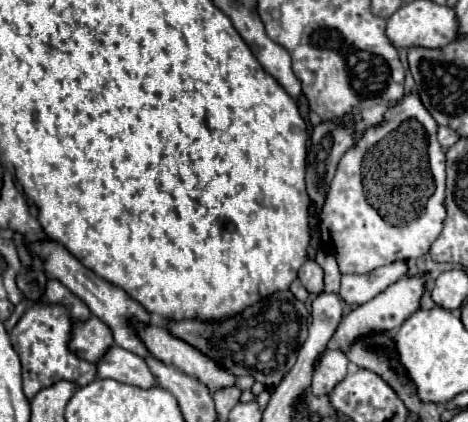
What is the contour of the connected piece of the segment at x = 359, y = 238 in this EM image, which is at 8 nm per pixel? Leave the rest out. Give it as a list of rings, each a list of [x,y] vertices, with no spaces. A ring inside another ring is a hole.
[[[411,92],[397,106],[387,110],[383,124],[369,128],[341,158],[319,216],[321,240],[335,256],[341,274],[367,274],[395,260],[419,258],[429,252],[431,244],[443,230],[443,196],[445,152],[437,142],[437,122],[421,104],[419,94]]]

